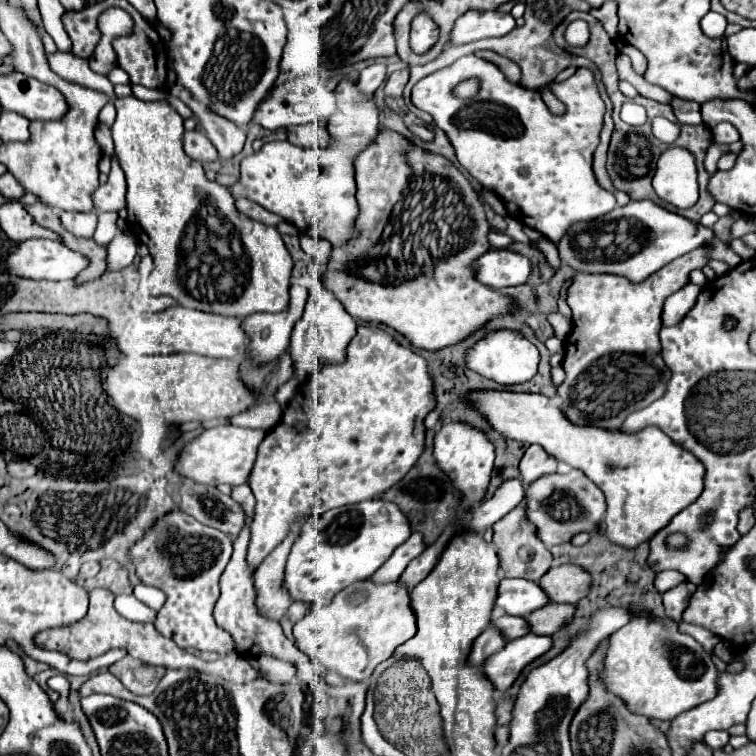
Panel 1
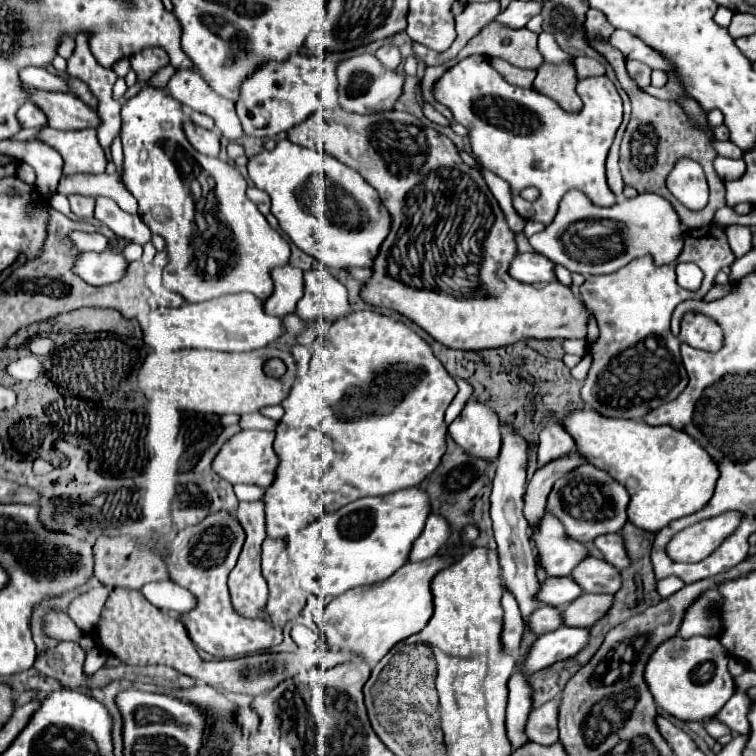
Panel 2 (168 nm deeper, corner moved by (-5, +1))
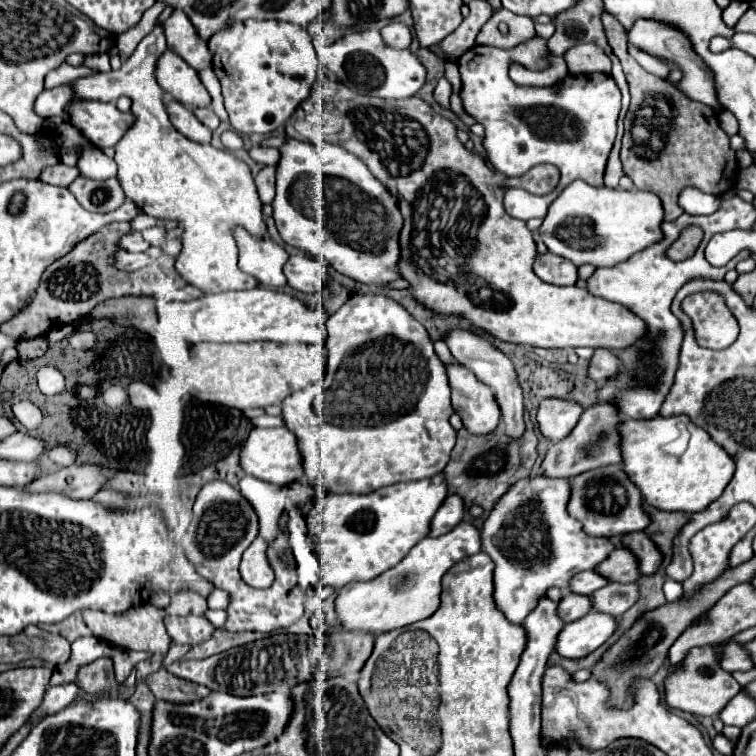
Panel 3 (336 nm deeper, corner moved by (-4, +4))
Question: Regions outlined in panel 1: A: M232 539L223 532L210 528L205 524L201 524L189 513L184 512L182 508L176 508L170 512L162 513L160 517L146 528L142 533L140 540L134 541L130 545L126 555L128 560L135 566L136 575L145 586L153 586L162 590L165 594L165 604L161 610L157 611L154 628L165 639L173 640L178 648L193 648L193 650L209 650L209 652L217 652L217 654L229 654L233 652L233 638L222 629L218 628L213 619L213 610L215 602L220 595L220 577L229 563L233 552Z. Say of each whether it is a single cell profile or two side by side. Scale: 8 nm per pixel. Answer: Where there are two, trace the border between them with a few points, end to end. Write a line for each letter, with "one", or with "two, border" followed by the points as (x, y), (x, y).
A: one

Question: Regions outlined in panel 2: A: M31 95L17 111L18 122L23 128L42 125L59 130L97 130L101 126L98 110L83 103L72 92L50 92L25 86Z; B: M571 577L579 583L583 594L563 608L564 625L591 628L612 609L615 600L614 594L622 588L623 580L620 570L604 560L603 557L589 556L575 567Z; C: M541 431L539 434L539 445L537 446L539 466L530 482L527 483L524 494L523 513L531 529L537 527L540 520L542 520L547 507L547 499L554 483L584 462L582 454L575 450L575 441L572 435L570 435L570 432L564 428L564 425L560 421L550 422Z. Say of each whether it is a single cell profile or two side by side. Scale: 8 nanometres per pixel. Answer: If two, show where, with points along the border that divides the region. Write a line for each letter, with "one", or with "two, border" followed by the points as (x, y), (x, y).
A: two, border (29, 100), (34, 102), (45, 113), (47, 125)
B: two, border (583, 592), (598, 593), (613, 594)
C: two, border (574, 450), (556, 458), (539, 466)

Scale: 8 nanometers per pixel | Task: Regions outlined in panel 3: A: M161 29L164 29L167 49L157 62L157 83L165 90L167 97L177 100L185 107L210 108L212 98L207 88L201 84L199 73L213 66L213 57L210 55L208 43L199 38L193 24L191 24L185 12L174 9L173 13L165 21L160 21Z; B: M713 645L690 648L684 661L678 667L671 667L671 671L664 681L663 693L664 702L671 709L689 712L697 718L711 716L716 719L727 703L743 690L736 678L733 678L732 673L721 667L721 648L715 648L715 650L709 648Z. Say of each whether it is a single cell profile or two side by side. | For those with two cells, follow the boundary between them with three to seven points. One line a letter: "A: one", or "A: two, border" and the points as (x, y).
A: two, border (167, 49), (174, 51), (197, 72)
B: one

